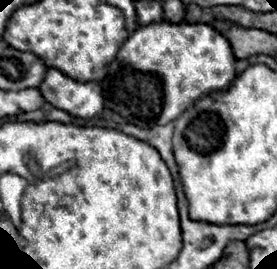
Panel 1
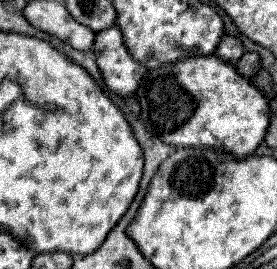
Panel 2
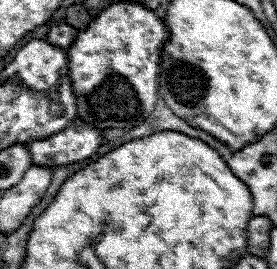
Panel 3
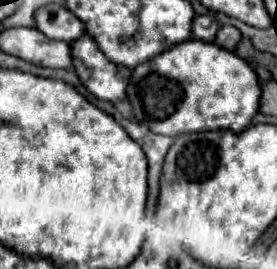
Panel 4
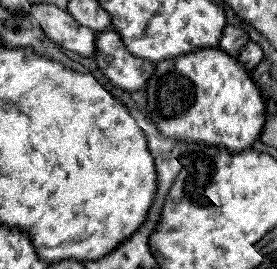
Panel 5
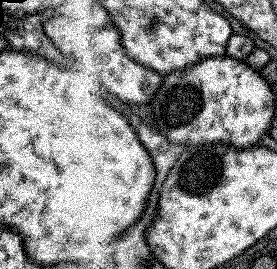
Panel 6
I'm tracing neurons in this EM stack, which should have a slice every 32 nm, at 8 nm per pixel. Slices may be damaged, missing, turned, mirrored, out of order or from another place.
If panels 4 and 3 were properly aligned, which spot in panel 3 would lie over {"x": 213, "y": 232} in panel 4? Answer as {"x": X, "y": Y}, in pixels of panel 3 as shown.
{"x": 254, "y": 86}

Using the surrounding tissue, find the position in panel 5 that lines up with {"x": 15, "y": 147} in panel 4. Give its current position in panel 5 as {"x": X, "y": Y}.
{"x": 25, "y": 129}

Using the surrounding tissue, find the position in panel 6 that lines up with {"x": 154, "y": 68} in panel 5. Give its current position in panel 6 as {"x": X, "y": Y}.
{"x": 159, "y": 79}

